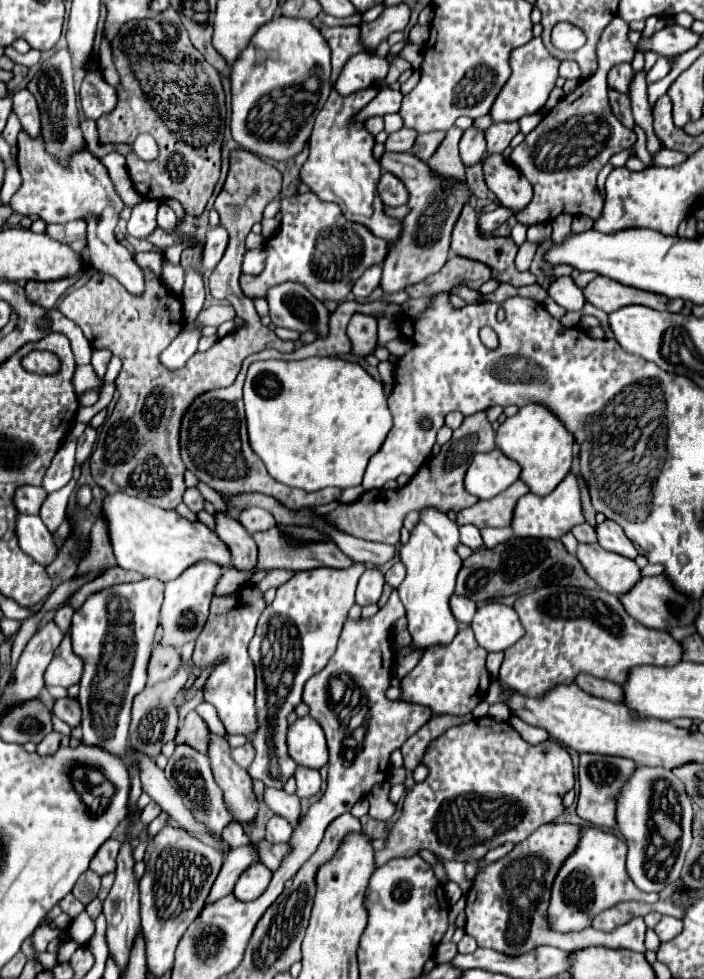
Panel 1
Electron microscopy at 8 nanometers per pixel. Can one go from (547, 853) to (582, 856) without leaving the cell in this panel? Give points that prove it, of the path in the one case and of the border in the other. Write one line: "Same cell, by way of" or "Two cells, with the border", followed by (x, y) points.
Two cells, with the border (578, 825), (580, 833), (576, 849), (573, 853), (568, 854), (568, 857), (559, 867), (550, 893)

